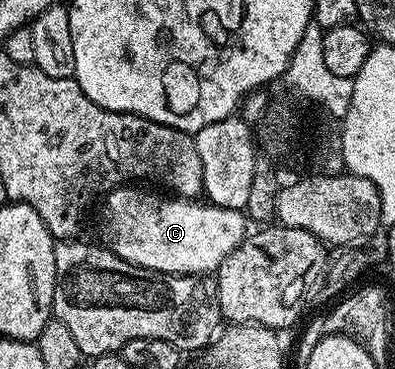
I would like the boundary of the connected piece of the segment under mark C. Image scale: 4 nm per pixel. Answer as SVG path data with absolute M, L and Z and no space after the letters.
M128 183L120 185L118 189L112 189L110 193L102 198L103 205L103 226L100 227L99 233L103 236L102 244L112 253L121 259L125 259L125 263L133 263L137 267L145 267L152 269L158 273L178 273L180 275L211 275L218 270L219 264L225 259L225 255L229 255L236 247L243 242L244 237L248 236L249 221L246 216L238 209L226 209L220 205L212 205L204 203L199 199L188 199L186 197L177 197L174 195L162 195L158 197L155 193L150 193L150 188L136 187L134 184Z

